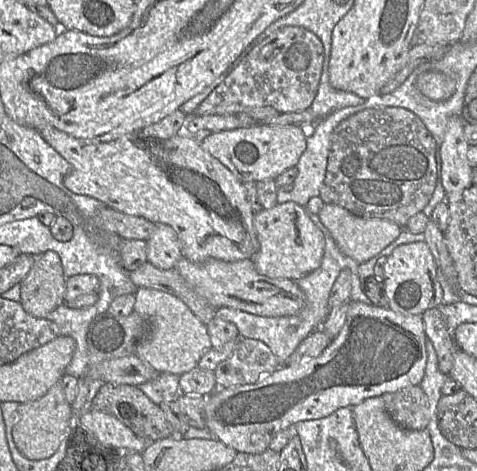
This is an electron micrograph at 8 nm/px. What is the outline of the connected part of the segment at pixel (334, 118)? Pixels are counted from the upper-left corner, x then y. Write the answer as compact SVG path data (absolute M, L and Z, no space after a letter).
M363 104L340 109L329 114L325 118L318 120L318 122L314 124L313 128L309 129L306 149L302 153L297 165L295 166L298 172L292 184L292 188L290 191L278 189L277 203L285 203L292 201L305 207L307 205L307 202L312 197L319 196L320 189L326 175L332 134L341 121L362 110Z

